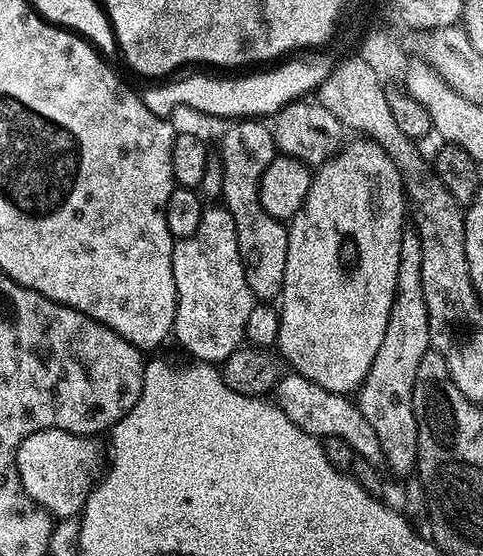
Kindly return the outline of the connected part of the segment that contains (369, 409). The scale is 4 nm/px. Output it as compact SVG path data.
M407 228L401 236L401 264L397 268L395 303L389 312L385 340L381 340L381 348L377 348L377 356L373 356L373 364L357 391L361 414L369 420L380 441L382 461L395 474L410 475L419 461L413 384L417 380L421 356L425 356L430 349L429 312L425 308L425 292L421 288L421 240L415 229Z

